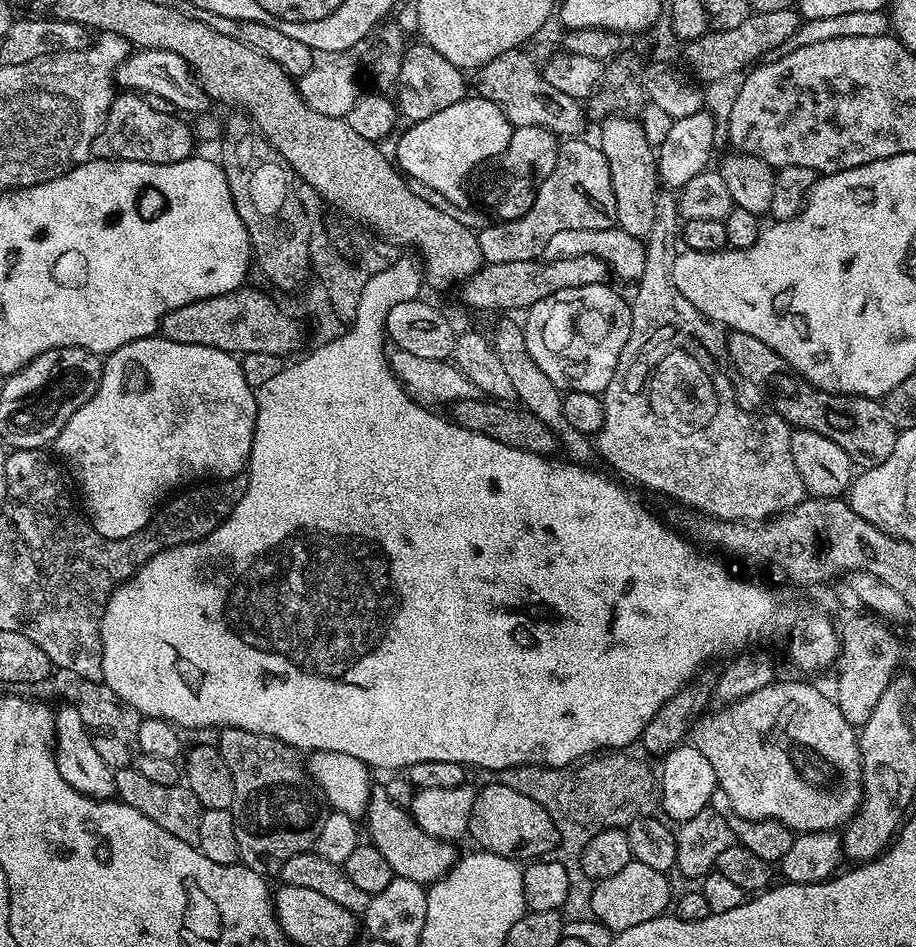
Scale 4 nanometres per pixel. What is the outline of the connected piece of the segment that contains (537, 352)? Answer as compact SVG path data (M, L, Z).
M591 284L590 286L574 286L570 290L558 290L558 294L550 294L550 298L546 298L542 302L534 302L534 306L527 309L525 320L522 320L524 329L524 337L526 338L526 350L530 350L530 358L534 358L534 362L538 362L538 366L542 370L542 374L546 374L546 378L550 378L550 382L554 382L556 387L564 390L568 389L574 392L594 392L603 393L606 385L610 382L612 371L618 366L618 358L622 354L622 346L626 346L626 338L630 338L632 333L632 309L627 299L623 300L618 293L608 284Z

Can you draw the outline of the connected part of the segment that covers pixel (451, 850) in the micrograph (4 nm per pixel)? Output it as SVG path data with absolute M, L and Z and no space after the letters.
M382 784L373 785L364 822L368 824L369 841L390 864L395 876L409 878L419 884L431 886L435 880L442 879L457 862L457 845L423 832L407 809L391 802Z

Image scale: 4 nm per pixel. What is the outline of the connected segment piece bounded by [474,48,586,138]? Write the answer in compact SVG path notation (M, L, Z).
M519 48L506 50L506 54L498 54L498 58L486 62L475 73L475 91L482 99L489 99L490 102L494 102L496 106L500 107L502 112L506 114L506 118L512 123L513 128L542 126L546 130L555 132L560 138L579 137L583 133L580 131L583 130L584 124L586 125L586 112L581 101L570 98L570 94L562 94L562 90L558 90L555 86L550 86L550 82L546 82L543 71L538 67L538 64L535 64L526 53L527 51Z

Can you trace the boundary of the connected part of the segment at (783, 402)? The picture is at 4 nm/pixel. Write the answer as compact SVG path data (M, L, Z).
M732 330L727 333L726 343L728 363L733 373L741 381L749 380L754 387L765 388L772 395L771 407L793 429L814 430L814 434L830 438L830 442L842 446L853 465L861 469L873 468L890 458L898 429L888 421L884 405L879 399L871 396L838 396L835 392L815 388L799 376L773 348L766 346L766 342L754 338L754 334Z

